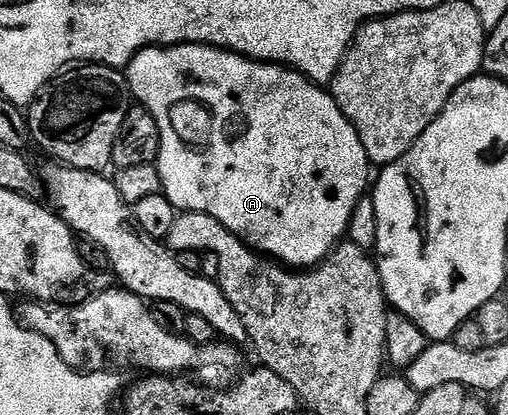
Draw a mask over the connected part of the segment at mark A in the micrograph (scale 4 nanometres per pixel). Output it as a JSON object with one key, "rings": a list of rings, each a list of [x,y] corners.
{"rings":[[[176,43],[173,47],[145,47],[132,57],[132,61],[124,68],[126,80],[130,83],[130,94],[141,106],[146,107],[160,129],[160,153],[157,169],[162,182],[162,194],[179,213],[195,211],[208,213],[208,217],[216,217],[220,225],[224,225],[243,243],[253,247],[255,251],[291,268],[313,269],[347,238],[346,230],[352,217],[352,209],[368,191],[372,179],[372,164],[356,129],[344,117],[340,105],[336,105],[334,96],[325,86],[313,83],[298,71],[291,71],[276,63],[260,63],[228,51],[225,47],[210,47],[206,43]]]}

